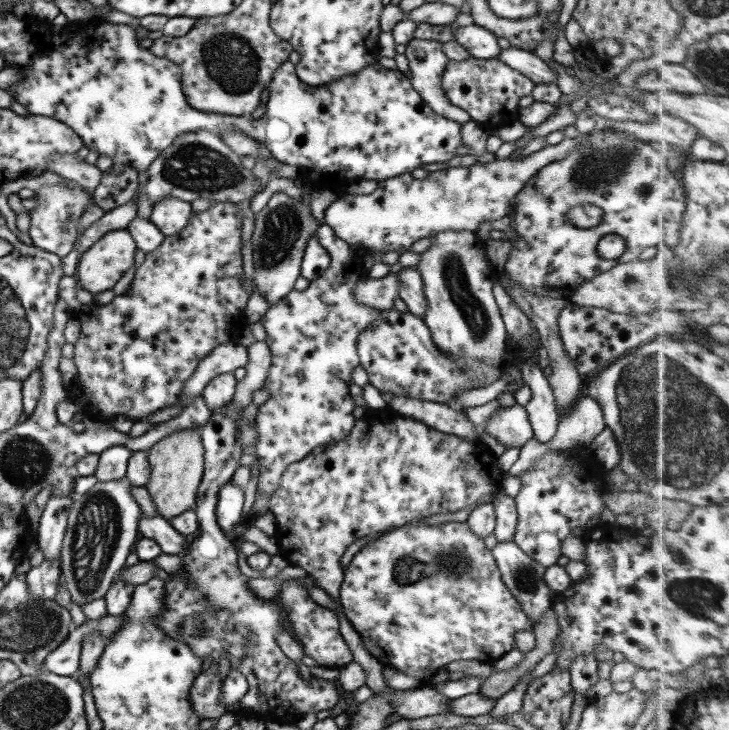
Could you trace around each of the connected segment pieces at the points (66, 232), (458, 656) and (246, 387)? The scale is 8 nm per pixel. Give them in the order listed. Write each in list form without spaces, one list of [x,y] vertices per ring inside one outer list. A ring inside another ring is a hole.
[[[63,183],[42,185],[34,192],[35,196],[33,197],[38,197],[39,201],[38,206],[29,211],[30,228],[28,228],[28,235],[32,239],[32,246],[63,259],[73,250],[82,211],[90,203],[94,205],[92,192],[83,190],[83,184],[80,183],[77,183],[76,187],[72,187],[72,189]]]
[[[466,522],[405,524],[364,545],[343,571],[339,600],[347,619],[358,631],[364,648],[374,658],[417,678],[420,684],[411,689],[422,687],[426,669],[436,670],[454,660],[479,660],[493,664],[515,648],[517,630],[532,630],[534,626],[504,584],[497,562],[484,545],[484,539],[474,534]]]
[[[254,341],[248,348],[248,364],[246,376],[238,380],[233,396],[233,402],[247,407],[252,400],[252,393],[262,388],[272,366],[272,353],[266,341]]]

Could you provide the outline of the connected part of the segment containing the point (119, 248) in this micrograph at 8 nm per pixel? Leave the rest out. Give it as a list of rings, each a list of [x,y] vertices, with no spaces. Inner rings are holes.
[[[126,229],[108,232],[78,262],[78,283],[94,296],[114,285],[135,263],[136,244]]]

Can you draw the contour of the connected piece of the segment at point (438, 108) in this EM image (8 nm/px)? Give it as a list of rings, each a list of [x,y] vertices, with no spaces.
[[[413,38],[406,45],[404,56],[409,60],[409,70],[412,72],[412,77],[410,79],[414,90],[417,90],[420,93],[420,96],[430,105],[430,108],[432,108],[436,114],[454,120],[454,122],[459,122],[460,124],[464,124],[471,120],[468,112],[462,110],[458,106],[454,106],[445,97],[444,91],[440,88],[441,76],[449,61],[449,58],[443,49],[443,42]]]

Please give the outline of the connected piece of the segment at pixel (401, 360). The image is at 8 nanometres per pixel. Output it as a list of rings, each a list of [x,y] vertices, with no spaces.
[[[395,308],[380,311],[379,317],[358,335],[356,352],[360,360],[360,366],[369,376],[369,384],[376,390],[392,392],[395,396],[408,396],[423,401],[440,403],[448,402],[454,393],[488,386],[498,380],[502,374],[506,374],[506,371],[510,368],[520,370],[521,365],[525,362],[525,358],[521,356],[522,348],[516,345],[513,348],[506,348],[500,361],[492,359],[482,363],[473,362],[472,359],[464,359],[464,357],[450,357],[450,355],[438,351],[438,347],[434,344],[432,335],[423,318],[409,311],[400,313]]]

